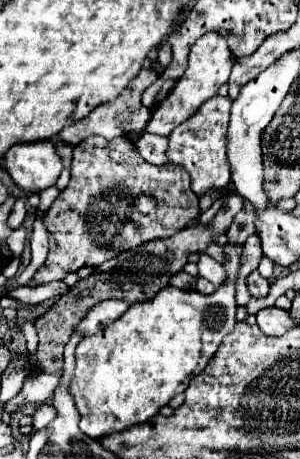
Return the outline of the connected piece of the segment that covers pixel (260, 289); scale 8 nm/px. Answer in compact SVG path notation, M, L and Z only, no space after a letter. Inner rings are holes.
M257 269L251 271L251 275L247 277L247 287L253 297L265 297L269 293L269 281L265 277L261 277Z

